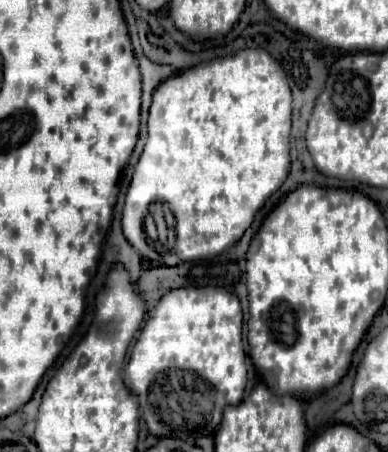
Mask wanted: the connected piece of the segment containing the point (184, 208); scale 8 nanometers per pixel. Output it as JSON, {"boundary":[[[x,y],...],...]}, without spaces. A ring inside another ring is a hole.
{"boundary":[[[253,48],[199,64],[157,86],[147,128],[147,144],[125,196],[123,234],[127,242],[153,266],[177,266],[181,262],[213,258],[241,240],[259,208],[275,190],[281,188],[289,174],[291,90],[287,76],[265,50]],[[155,202],[169,204],[177,222],[177,240],[171,252],[159,254],[153,244],[147,244],[143,234],[143,220],[149,206]]]}

